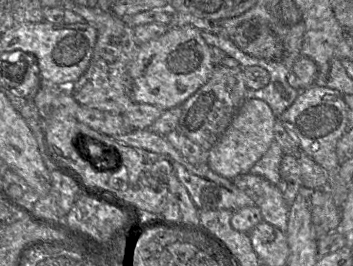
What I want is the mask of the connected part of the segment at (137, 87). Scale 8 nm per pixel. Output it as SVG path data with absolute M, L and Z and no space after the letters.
M191 25L169 27L169 30L157 39L138 45L136 55L129 67L132 101L157 106L163 110L181 106L207 82L214 69L210 46L203 39L200 30Z

